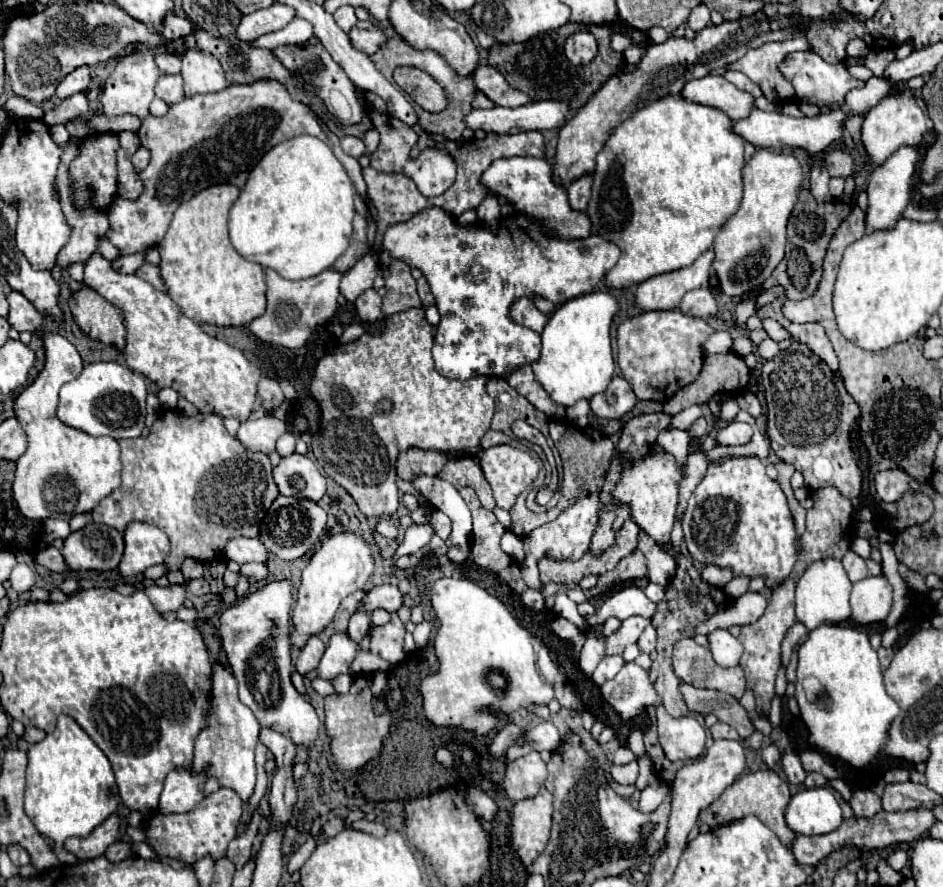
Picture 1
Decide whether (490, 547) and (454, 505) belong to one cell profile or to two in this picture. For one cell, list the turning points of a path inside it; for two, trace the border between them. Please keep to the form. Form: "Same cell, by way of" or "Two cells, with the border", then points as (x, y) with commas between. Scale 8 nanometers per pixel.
Two cells, with the border (459, 491), (460, 496), (462, 496), (462, 498), (466, 501), (466, 504), (470, 509), (471, 517), (473, 520), (473, 530), (470, 535), (469, 544)

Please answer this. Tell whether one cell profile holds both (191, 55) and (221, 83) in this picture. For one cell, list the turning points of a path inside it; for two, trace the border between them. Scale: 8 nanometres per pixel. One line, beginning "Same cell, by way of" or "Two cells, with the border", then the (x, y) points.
Same cell, by way of (205, 71)

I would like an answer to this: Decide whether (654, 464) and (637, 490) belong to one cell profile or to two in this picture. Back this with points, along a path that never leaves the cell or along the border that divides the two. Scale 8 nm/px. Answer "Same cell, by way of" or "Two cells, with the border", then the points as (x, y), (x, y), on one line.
Same cell, by way of (639, 477)

